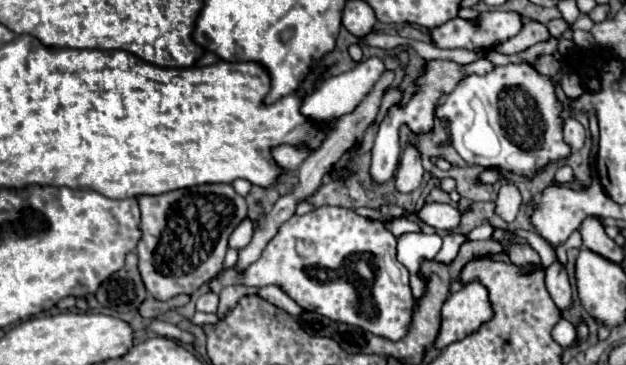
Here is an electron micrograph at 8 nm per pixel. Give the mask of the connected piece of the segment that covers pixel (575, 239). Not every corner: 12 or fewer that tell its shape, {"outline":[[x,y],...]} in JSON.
{"outline":[[575,231],[562,246],[556,248],[558,261],[563,266],[567,258],[560,258],[569,248],[581,248],[581,234]]}

